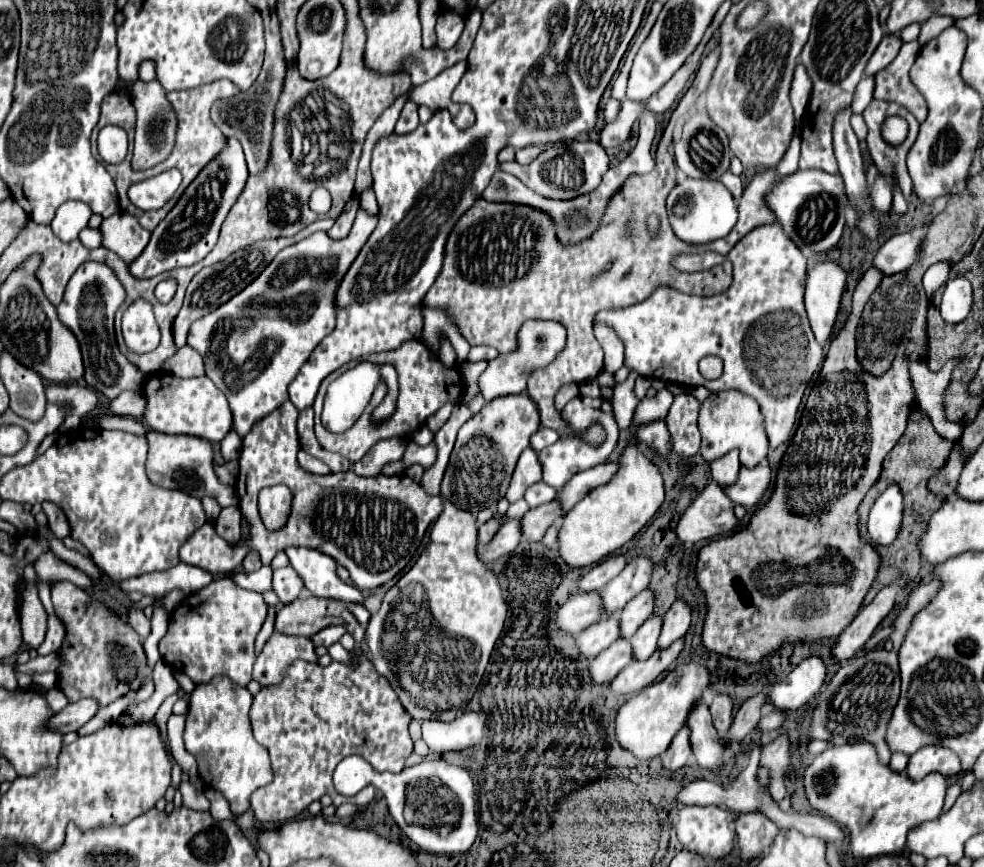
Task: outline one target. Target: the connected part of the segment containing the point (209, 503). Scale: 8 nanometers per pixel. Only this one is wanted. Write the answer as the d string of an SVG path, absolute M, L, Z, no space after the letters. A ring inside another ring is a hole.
M203 497L203 499L201 499L201 503L203 503L203 509L205 509L205 513L207 513L207 521L209 521L209 523L213 523L213 521L217 519L217 515L219 515L221 507L219 507L219 505L217 505L217 501L215 501L215 499L211 499L211 497Z

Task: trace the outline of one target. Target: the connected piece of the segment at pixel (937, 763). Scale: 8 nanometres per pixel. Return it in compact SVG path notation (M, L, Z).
M925 745L917 753L909 757L907 775L913 779L925 777L925 773L943 773L945 777L955 777L961 773L961 761L959 757L941 745Z

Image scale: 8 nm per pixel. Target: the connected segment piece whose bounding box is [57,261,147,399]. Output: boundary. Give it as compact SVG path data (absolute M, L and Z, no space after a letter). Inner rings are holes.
M97 261L83 263L73 277L67 283L63 301L57 307L59 319L75 333L83 363L85 363L85 383L107 395L109 399L115 399L125 389L141 389L141 381L145 381L145 373L141 373L135 365L131 365L125 355L119 351L115 341L115 329L113 329L113 317L120 304L125 301L126 292L115 273L105 265Z

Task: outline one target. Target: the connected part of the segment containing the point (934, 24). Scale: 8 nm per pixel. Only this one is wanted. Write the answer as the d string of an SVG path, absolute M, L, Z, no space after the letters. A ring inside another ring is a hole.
M933 15L925 25L921 25L921 35L919 35L919 45L923 47L927 41L931 41L933 37L937 37L943 29L947 29L949 25L953 25L955 19L951 17L941 17L941 15Z

